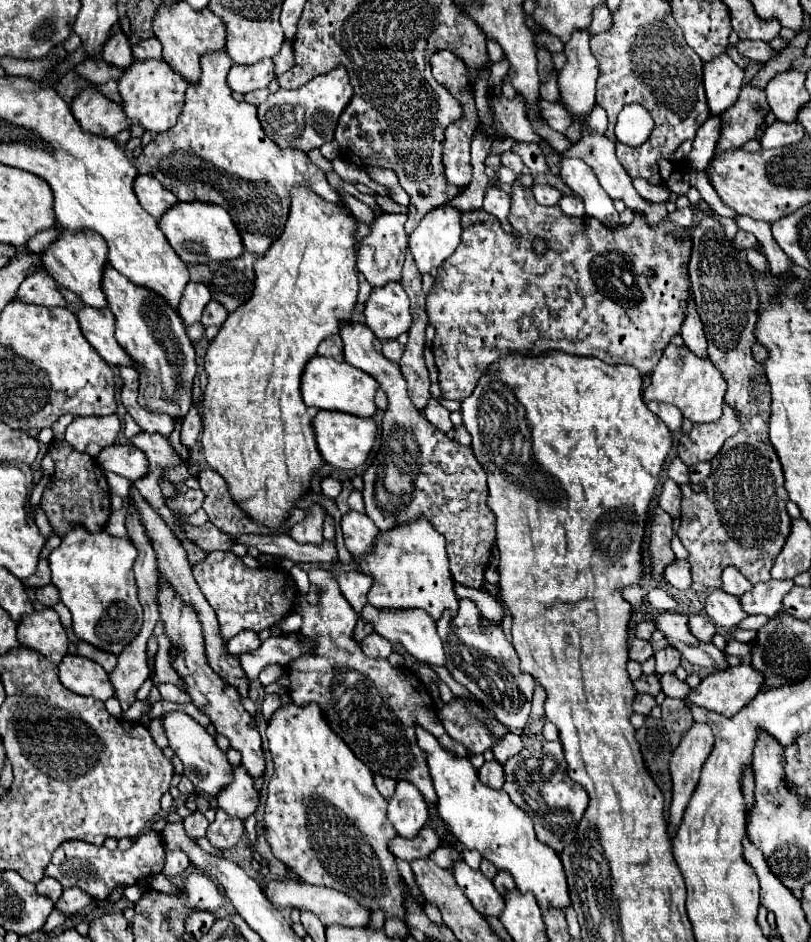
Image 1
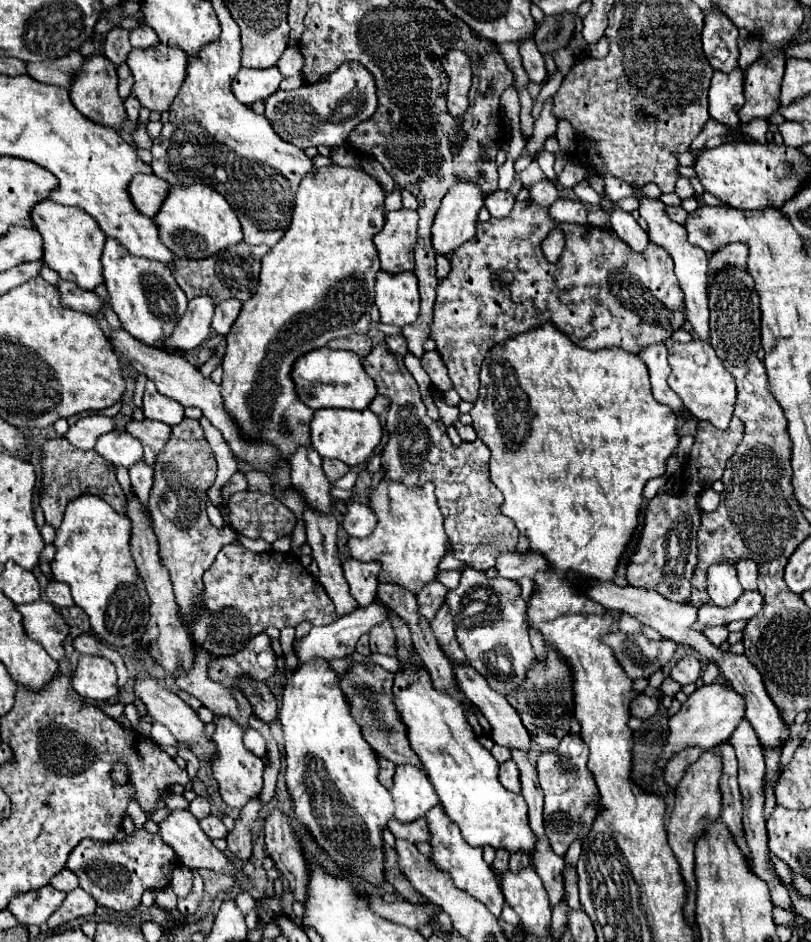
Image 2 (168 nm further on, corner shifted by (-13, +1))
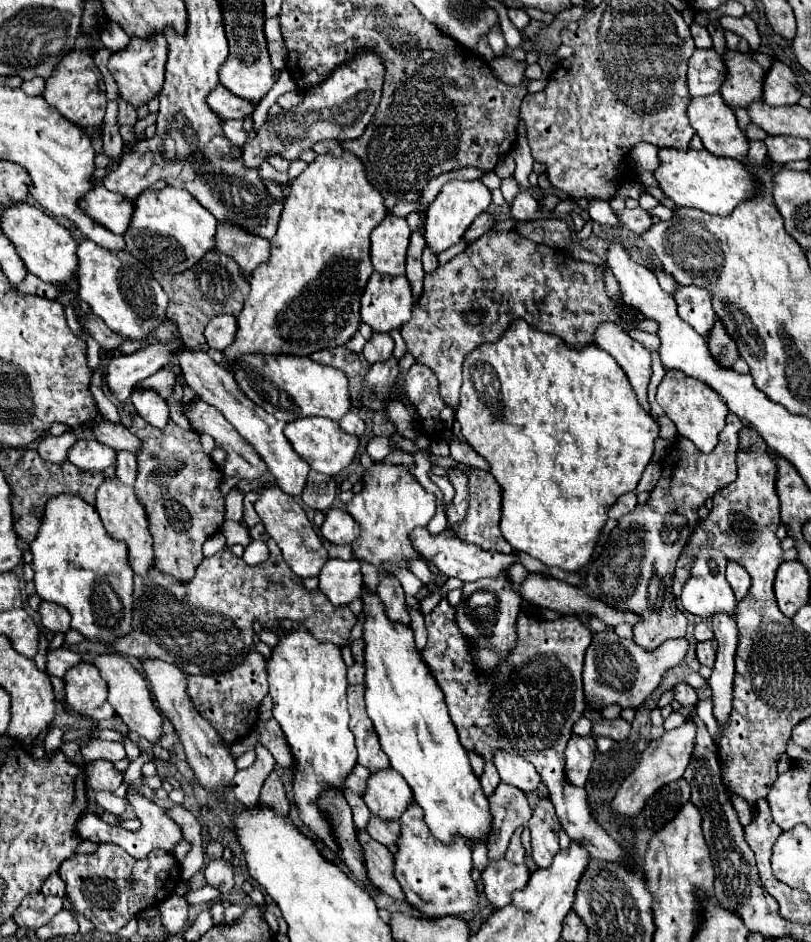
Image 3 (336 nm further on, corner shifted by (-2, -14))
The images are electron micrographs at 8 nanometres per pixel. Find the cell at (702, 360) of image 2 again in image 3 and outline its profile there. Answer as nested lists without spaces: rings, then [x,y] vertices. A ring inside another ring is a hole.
[[[667,371],[659,389],[657,389],[657,403],[663,407],[665,415],[677,425],[679,435],[691,439],[695,447],[701,453],[711,453],[717,445],[717,435],[725,427],[725,417],[727,417],[727,405],[719,399],[717,393],[713,393],[711,387],[705,383],[687,377],[681,371]]]

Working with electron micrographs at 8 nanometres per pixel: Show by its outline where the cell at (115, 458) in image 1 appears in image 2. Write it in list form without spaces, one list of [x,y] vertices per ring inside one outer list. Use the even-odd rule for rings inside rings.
[[[108,432],[98,438],[96,452],[110,460],[114,466],[132,468],[132,464],[138,464],[142,460],[142,444],[140,440],[132,438],[128,432]]]

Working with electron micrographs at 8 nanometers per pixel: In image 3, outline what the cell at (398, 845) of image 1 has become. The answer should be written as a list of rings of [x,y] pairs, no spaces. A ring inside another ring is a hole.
[[[371,815],[369,823],[367,823],[367,833],[383,843],[383,845],[395,845],[397,839],[399,839],[399,821],[383,821],[383,819],[377,819],[375,815]]]

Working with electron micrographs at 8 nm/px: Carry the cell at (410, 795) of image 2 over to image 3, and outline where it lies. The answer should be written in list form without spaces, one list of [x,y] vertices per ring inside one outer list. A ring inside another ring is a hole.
[[[387,767],[385,771],[371,773],[363,801],[373,815],[395,821],[401,817],[401,811],[405,811],[413,801],[413,793],[401,775]]]

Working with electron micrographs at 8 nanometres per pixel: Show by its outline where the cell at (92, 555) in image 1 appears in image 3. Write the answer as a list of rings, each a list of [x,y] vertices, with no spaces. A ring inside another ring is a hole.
[[[55,495],[53,499],[49,499],[49,503],[45,505],[45,515],[41,519],[41,525],[39,525],[39,533],[35,537],[35,541],[29,545],[31,547],[31,553],[33,553],[33,571],[35,571],[35,589],[39,593],[41,599],[45,601],[53,601],[53,603],[59,603],[63,605],[69,613],[71,613],[71,627],[77,629],[81,635],[85,635],[87,639],[91,641],[101,641],[101,639],[111,639],[111,637],[121,637],[125,633],[129,633],[131,629],[131,615],[133,615],[133,569],[129,569],[129,553],[125,551],[125,543],[117,543],[117,539],[109,539],[97,511],[93,505],[85,503],[81,497],[77,495]]]

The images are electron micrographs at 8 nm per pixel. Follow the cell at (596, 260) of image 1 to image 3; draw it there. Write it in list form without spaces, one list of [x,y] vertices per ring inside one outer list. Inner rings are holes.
[[[489,231],[481,239],[467,245],[467,249],[457,257],[453,257],[449,263],[439,265],[431,273],[425,273],[423,293],[413,307],[413,315],[409,323],[405,323],[405,327],[401,327],[399,331],[407,343],[407,351],[415,357],[415,361],[427,365],[437,375],[443,401],[451,409],[457,409],[459,389],[461,389],[461,365],[465,355],[475,347],[479,347],[481,343],[497,341],[513,323],[513,319],[515,321],[525,319],[531,327],[545,333],[553,333],[561,337],[565,343],[569,343],[571,347],[583,347],[587,343],[593,343],[593,331],[597,323],[601,321],[619,323],[621,317],[627,319],[629,325],[633,325],[633,319],[621,311],[621,303],[613,303],[607,297],[601,267],[575,261],[563,251],[541,247],[517,235],[515,231],[503,231],[503,233]],[[465,311],[481,311],[483,321],[479,325],[467,325],[463,319]]]

